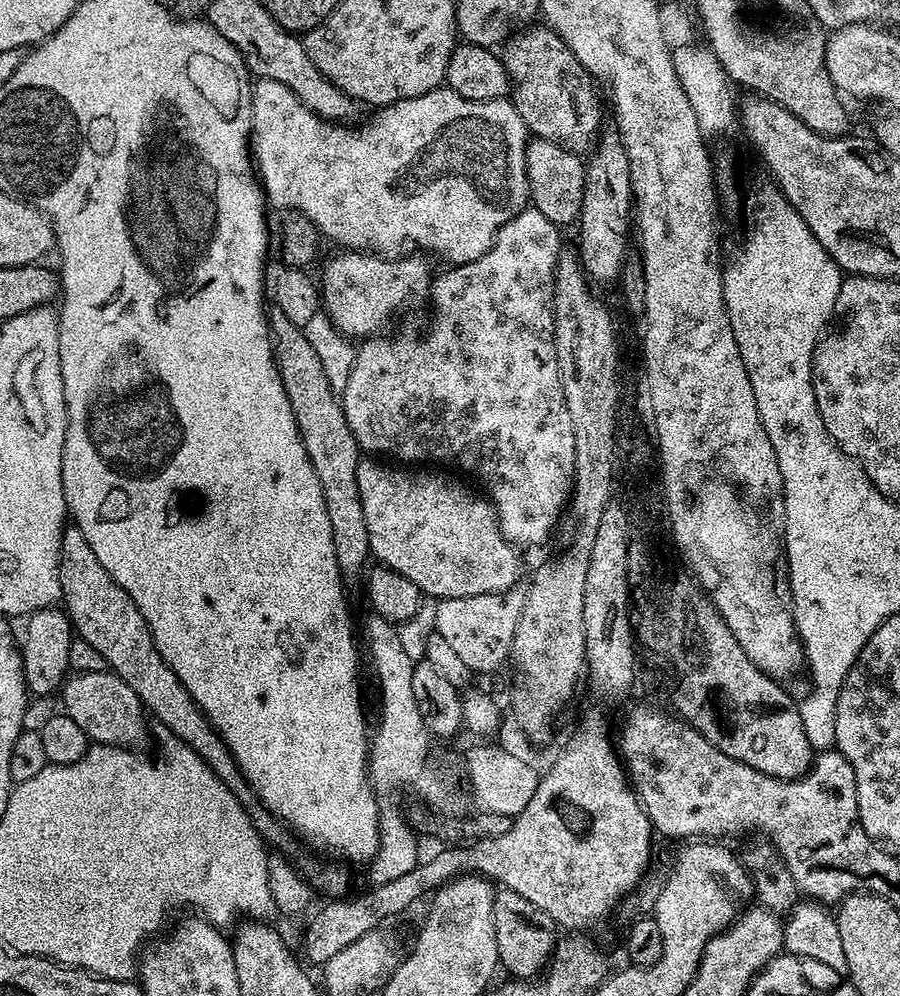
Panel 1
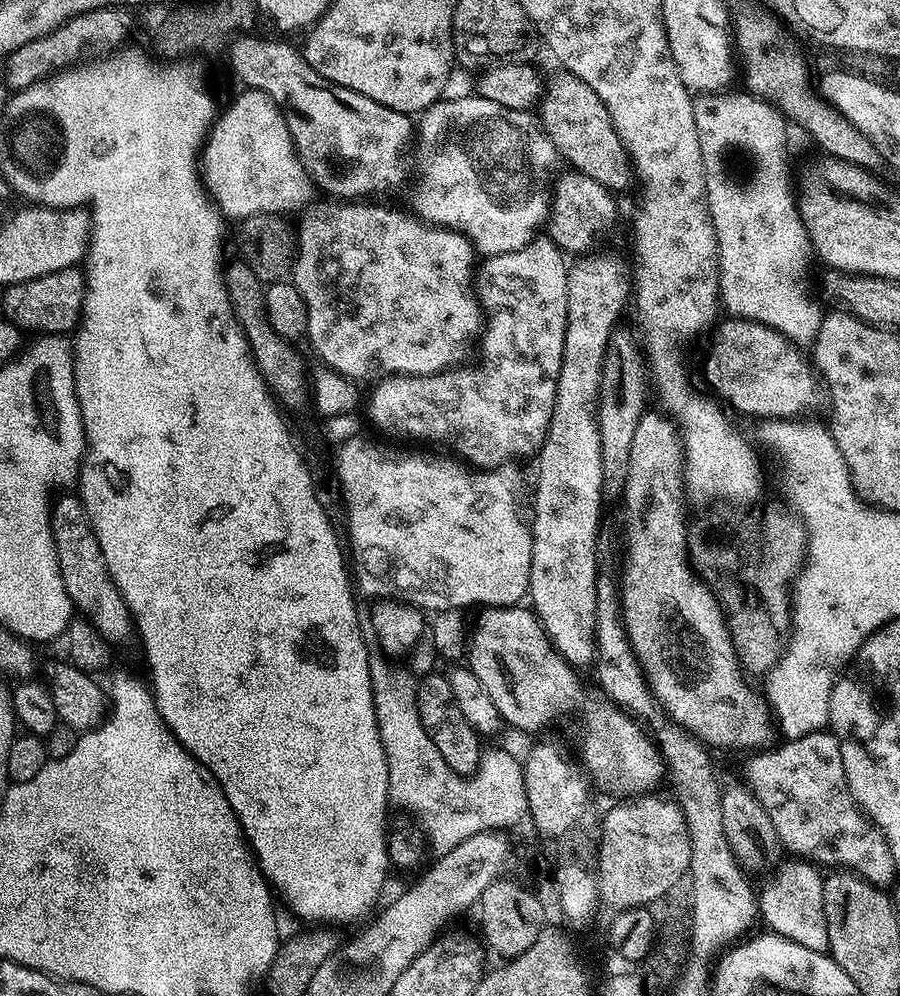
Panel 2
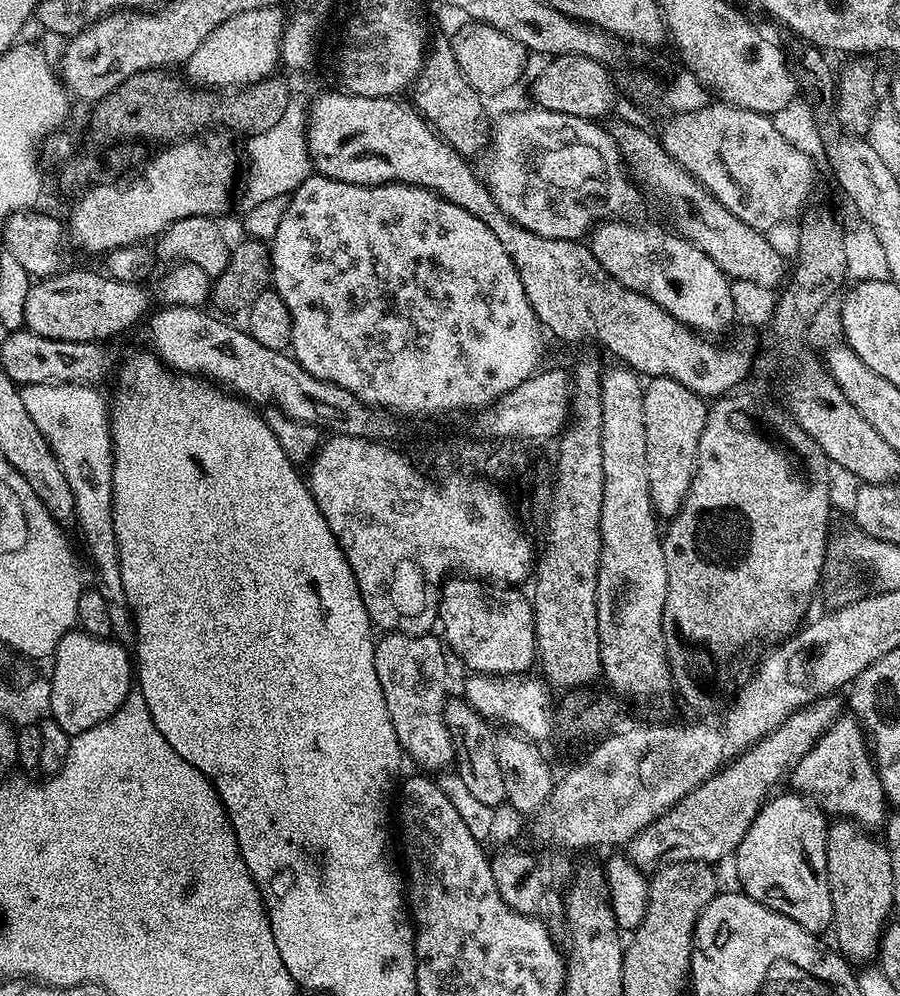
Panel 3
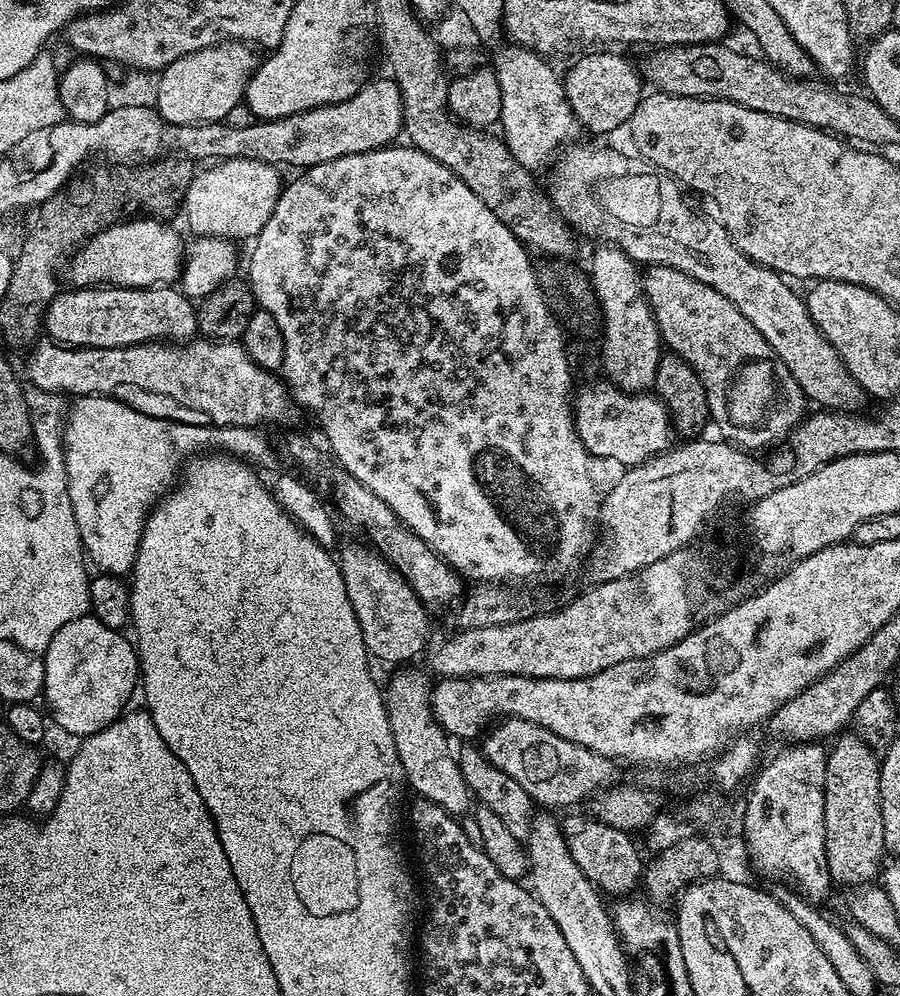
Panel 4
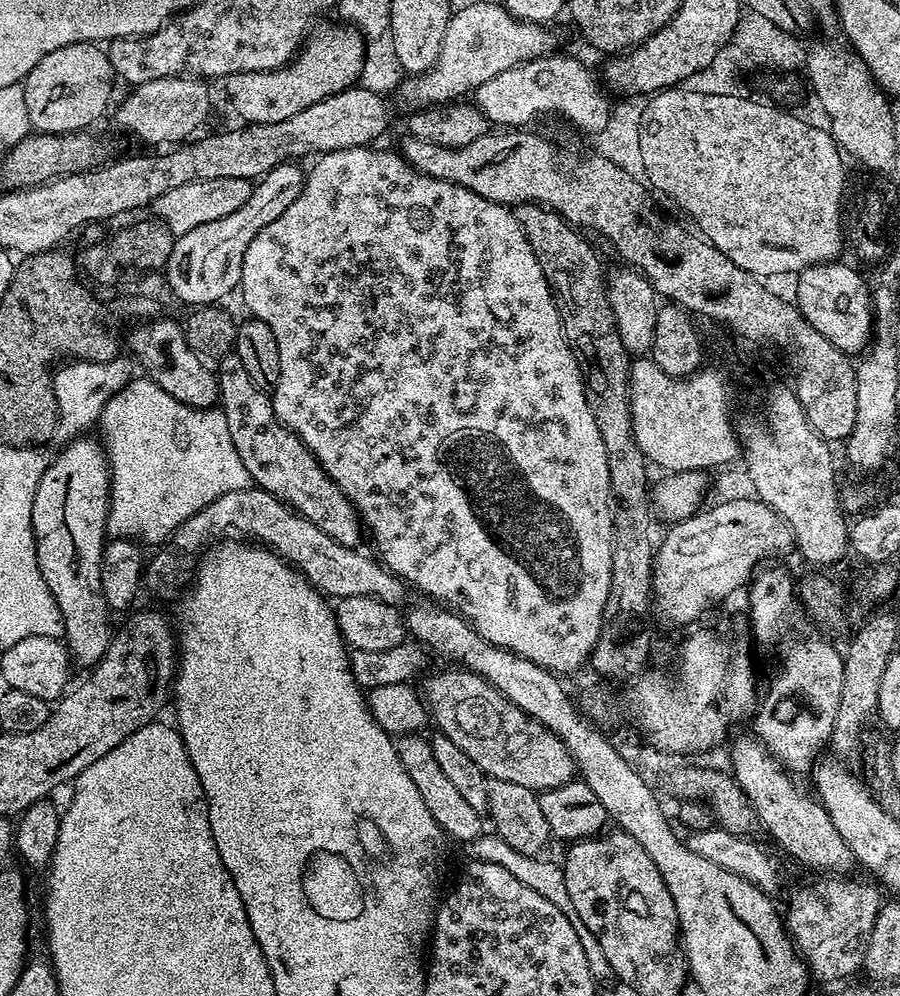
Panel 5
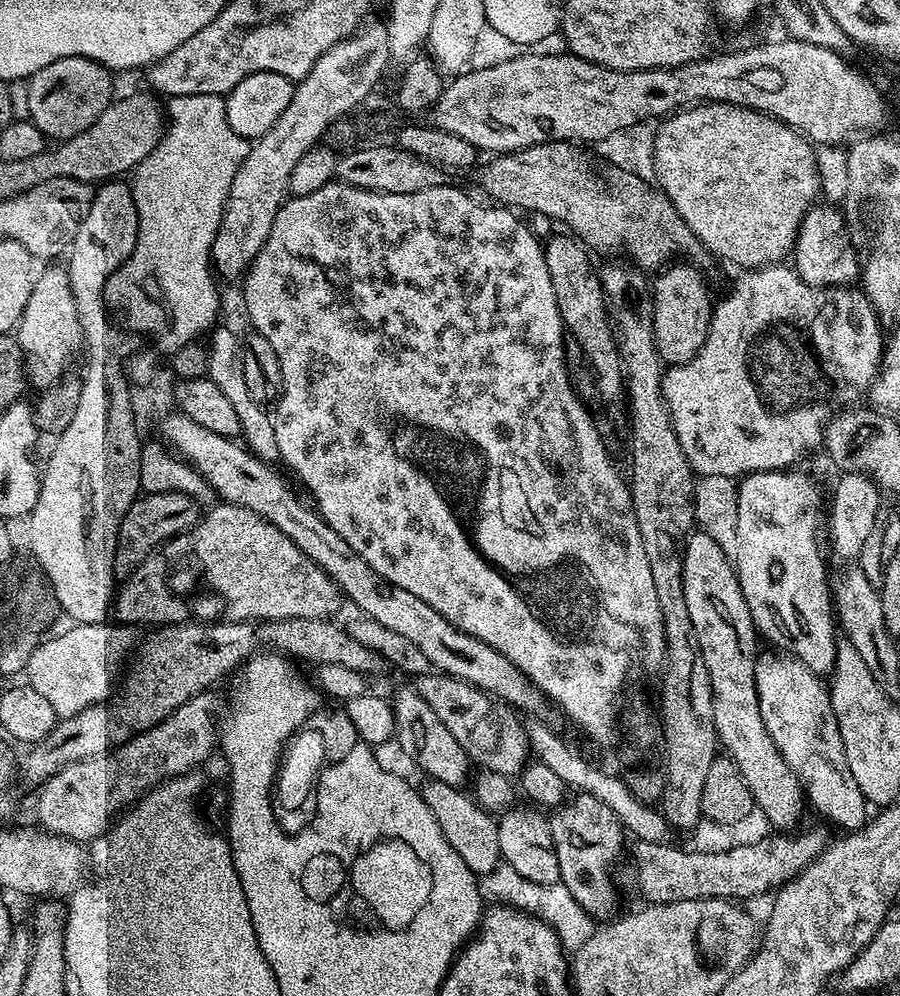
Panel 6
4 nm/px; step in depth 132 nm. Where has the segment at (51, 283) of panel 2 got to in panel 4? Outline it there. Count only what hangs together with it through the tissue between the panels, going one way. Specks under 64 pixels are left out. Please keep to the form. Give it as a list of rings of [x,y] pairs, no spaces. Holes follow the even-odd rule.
[[[89,286],[87,288],[69,287],[69,292],[57,291],[56,297],[50,302],[50,306],[44,315],[43,331],[58,344],[70,344],[73,348],[125,348],[135,344],[150,344],[153,342],[187,342],[197,335],[196,309],[197,305],[189,300],[179,287],[157,286],[154,288],[118,288],[115,286]]]

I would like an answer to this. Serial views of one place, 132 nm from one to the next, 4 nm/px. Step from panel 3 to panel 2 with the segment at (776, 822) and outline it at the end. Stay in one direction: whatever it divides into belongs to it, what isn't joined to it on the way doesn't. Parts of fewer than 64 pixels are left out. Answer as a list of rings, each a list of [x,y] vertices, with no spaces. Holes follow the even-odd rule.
[[[790,858],[764,885],[758,888],[758,912],[767,927],[779,936],[790,938],[815,952],[828,952],[826,910],[822,906],[824,876],[815,863],[804,858]]]

